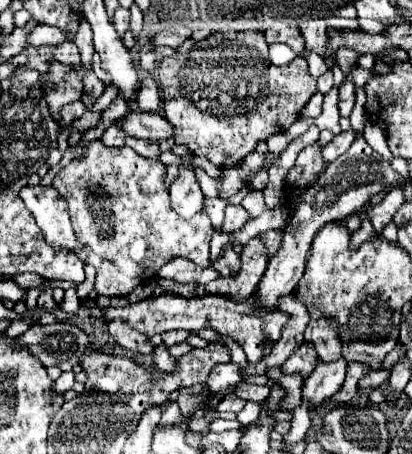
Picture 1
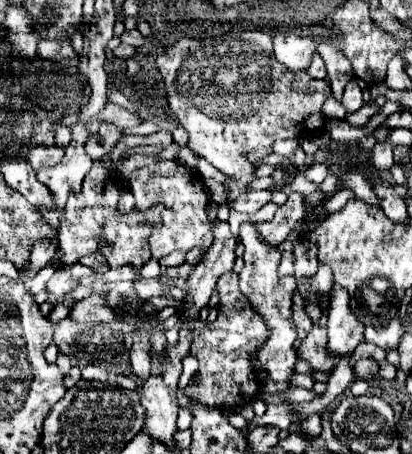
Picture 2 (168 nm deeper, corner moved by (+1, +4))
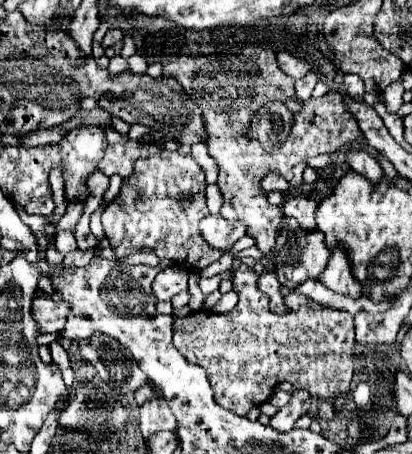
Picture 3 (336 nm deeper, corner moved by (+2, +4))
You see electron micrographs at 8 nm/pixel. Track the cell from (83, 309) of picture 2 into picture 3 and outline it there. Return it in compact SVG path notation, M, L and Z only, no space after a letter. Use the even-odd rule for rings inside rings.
M45 296L33 298L33 316L37 316L39 332L43 332L43 334L47 334L47 332L55 334L55 332L63 330L67 312L69 312L69 304L65 304L63 300L55 302Z

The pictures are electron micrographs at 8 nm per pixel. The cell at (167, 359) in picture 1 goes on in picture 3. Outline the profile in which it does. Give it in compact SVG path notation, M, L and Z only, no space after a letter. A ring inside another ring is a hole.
M205 216L199 228L207 242L217 242L217 248L223 250L229 250L239 238L247 234L247 226L243 222L227 222L221 216Z

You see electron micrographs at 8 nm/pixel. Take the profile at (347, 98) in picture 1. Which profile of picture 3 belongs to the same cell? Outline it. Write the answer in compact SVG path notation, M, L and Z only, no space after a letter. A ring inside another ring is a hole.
M345 74L345 76L343 76L343 86L345 86L345 90L349 92L349 96L351 96L353 100L363 102L365 88L363 88L363 81L359 76L356 74Z

